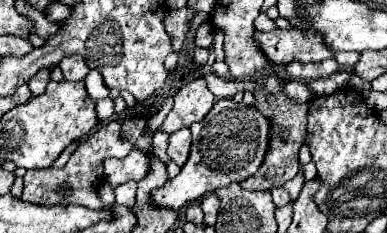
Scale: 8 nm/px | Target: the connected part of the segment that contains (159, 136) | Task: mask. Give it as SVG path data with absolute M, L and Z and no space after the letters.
M159 128L155 134L153 134L153 140L151 140L151 152L161 160L161 162L169 162L169 156L165 154L165 148L167 148L167 134Z

